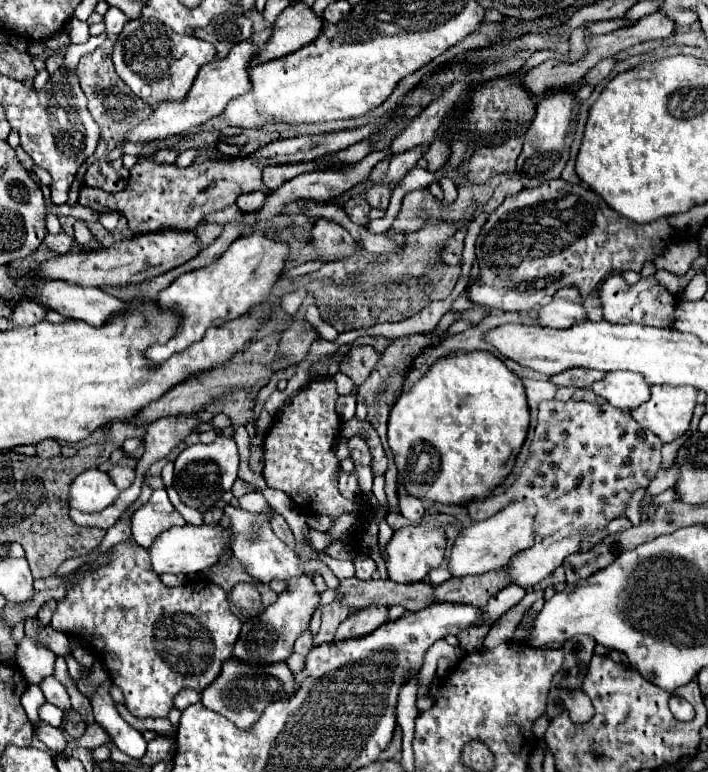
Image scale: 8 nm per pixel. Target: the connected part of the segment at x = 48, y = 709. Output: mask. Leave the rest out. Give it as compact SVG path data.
M45 702L39 709L39 717L44 722L62 728L63 712L55 705Z

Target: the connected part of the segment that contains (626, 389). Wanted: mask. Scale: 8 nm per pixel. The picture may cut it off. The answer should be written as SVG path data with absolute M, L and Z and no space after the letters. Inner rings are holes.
M606 372L606 376L592 384L592 390L616 408L632 410L644 404L650 396L650 386L636 372Z

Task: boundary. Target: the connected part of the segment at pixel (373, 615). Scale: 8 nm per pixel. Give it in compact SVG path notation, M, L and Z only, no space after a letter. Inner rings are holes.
M368 606L364 610L354 612L340 624L336 632L336 640L366 636L374 632L378 626L382 626L384 622L388 622L388 606Z

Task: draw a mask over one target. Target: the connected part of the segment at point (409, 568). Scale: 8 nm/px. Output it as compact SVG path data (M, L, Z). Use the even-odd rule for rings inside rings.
M412 524L406 528L400 528L392 534L390 542L386 544L386 570L388 570L388 580L398 582L398 584L412 584L420 582L426 578L426 574L432 568L442 566L444 562L444 550L446 550L446 536L444 530L428 530L424 524Z

